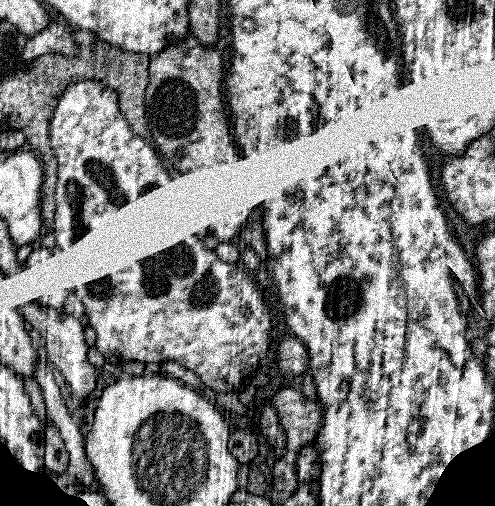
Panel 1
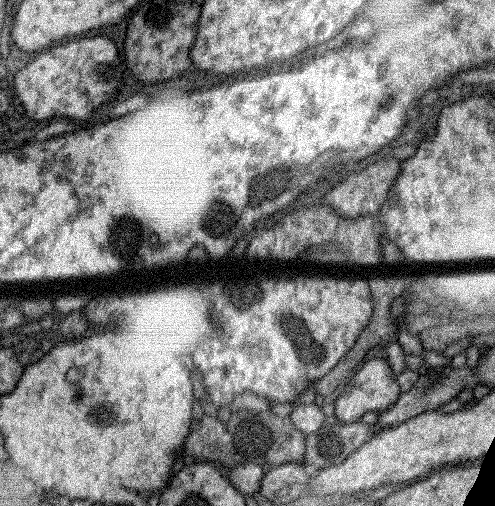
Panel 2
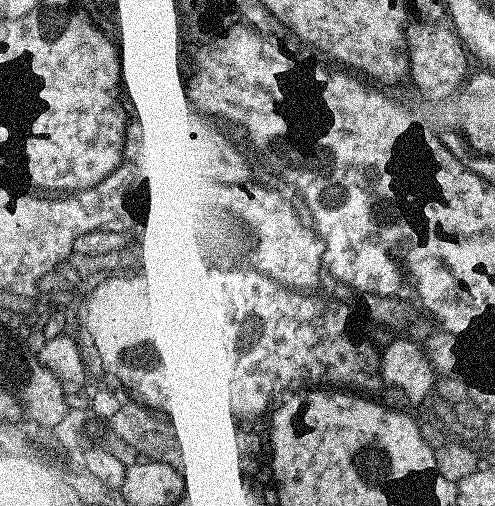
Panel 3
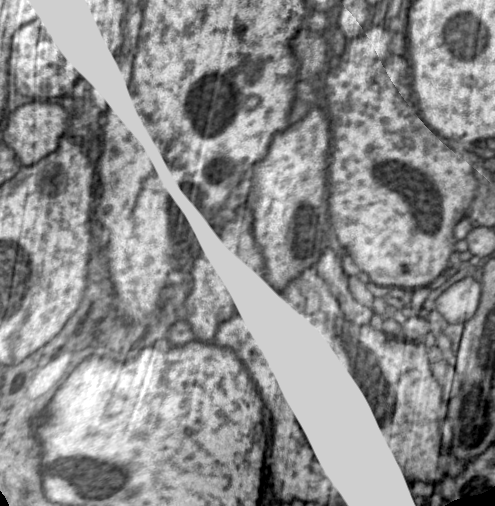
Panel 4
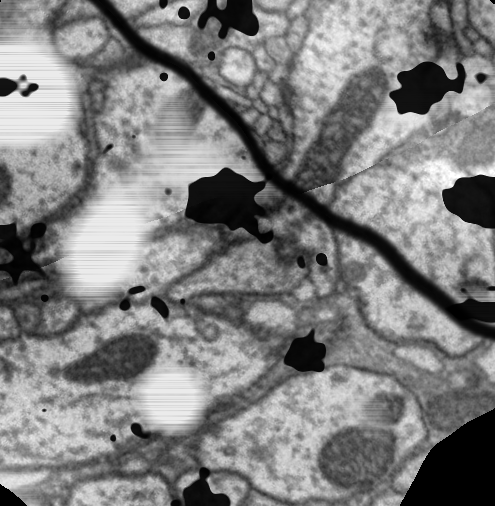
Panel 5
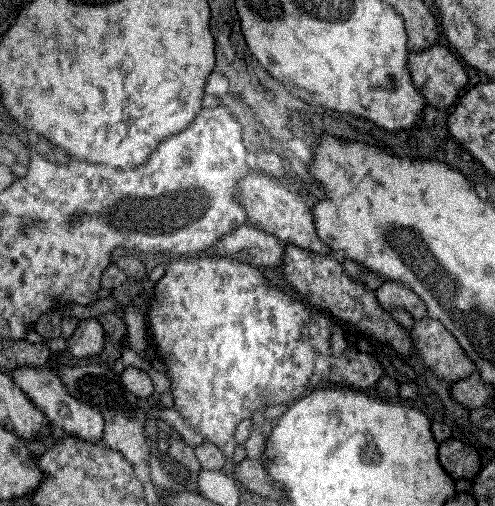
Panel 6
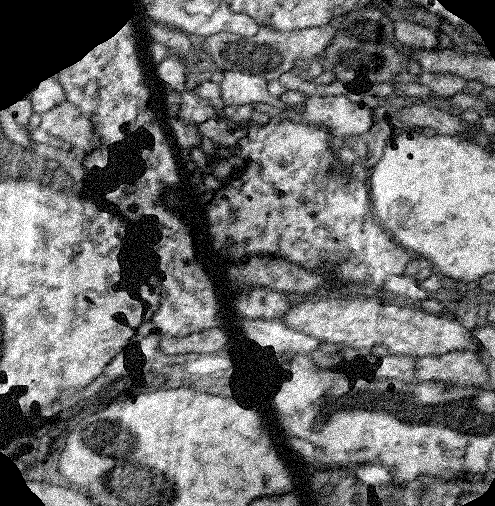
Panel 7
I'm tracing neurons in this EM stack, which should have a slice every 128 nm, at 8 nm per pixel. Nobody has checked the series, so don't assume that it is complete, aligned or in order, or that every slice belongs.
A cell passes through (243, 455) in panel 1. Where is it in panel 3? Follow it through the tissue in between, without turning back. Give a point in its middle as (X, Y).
(394, 397)

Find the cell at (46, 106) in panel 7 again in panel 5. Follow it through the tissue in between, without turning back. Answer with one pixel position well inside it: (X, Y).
(476, 68)

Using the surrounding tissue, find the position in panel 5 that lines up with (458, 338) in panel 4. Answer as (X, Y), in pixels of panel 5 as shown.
(266, 48)

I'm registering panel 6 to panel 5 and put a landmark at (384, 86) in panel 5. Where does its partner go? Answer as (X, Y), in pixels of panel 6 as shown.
(11, 219)

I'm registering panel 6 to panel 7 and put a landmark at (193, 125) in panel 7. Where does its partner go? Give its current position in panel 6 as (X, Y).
(103, 311)

